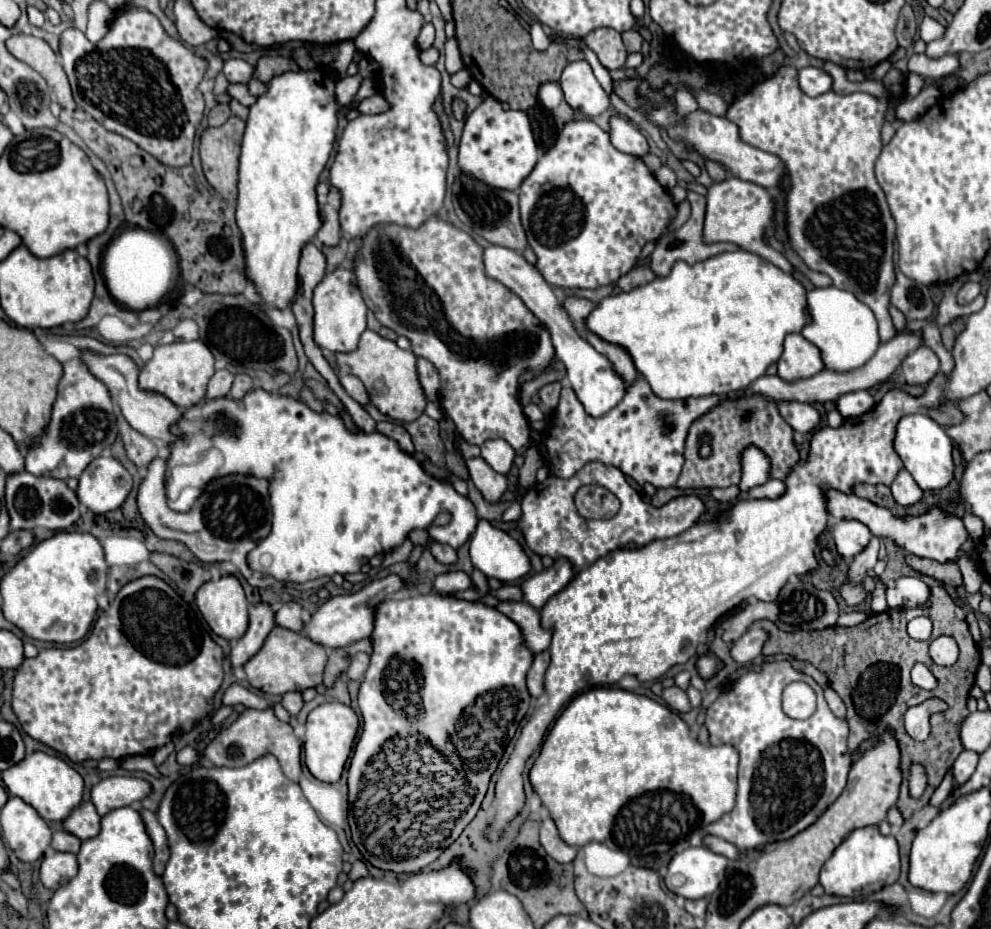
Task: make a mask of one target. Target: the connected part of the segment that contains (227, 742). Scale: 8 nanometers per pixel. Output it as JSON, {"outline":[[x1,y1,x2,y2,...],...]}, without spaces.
{"outline":[[247,709,245,713,241,713,237,717,237,721,233,721,227,729,223,729,207,745,205,759,209,759,217,767,243,767,243,765,247,765,247,763,251,763,257,757,263,757,267,753,271,753,279,759,283,773,291,781,299,781,299,777,301,777,301,743,295,737,291,725,279,721,275,717,273,709,265,709,265,711]]}

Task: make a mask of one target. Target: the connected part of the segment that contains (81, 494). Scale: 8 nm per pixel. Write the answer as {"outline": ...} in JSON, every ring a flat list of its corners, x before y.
{"outline":[[97,457,81,473,77,497,89,511,105,515,123,505,131,487,133,479,117,459]]}

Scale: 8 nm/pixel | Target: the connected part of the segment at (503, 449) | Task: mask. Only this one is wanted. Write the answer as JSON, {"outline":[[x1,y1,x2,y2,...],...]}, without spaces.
{"outline":[[493,439,493,441,485,441,485,445,481,445,481,457,497,471,507,475,511,465,513,465,513,457,515,451,511,445,505,445,505,441,501,439]]}

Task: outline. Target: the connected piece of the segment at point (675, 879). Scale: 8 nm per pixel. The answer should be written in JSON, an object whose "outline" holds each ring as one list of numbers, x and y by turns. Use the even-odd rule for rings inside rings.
{"outline":[[689,847,677,853,665,875,665,885,685,899,703,899,717,891,725,877,727,859,705,847],[683,875,685,879,679,879]]}

